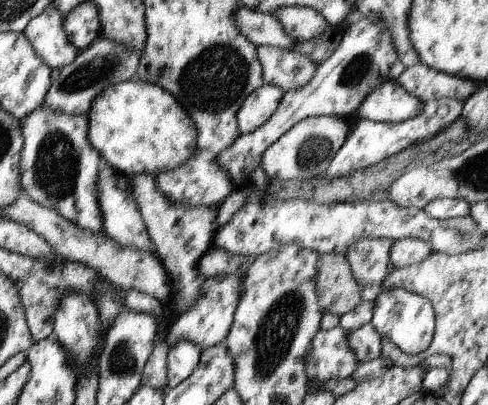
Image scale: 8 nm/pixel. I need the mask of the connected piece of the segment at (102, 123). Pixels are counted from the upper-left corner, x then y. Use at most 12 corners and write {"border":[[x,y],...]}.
{"border":[[135,79],[109,86],[88,137],[125,176],[158,175],[198,150],[174,95]]}

